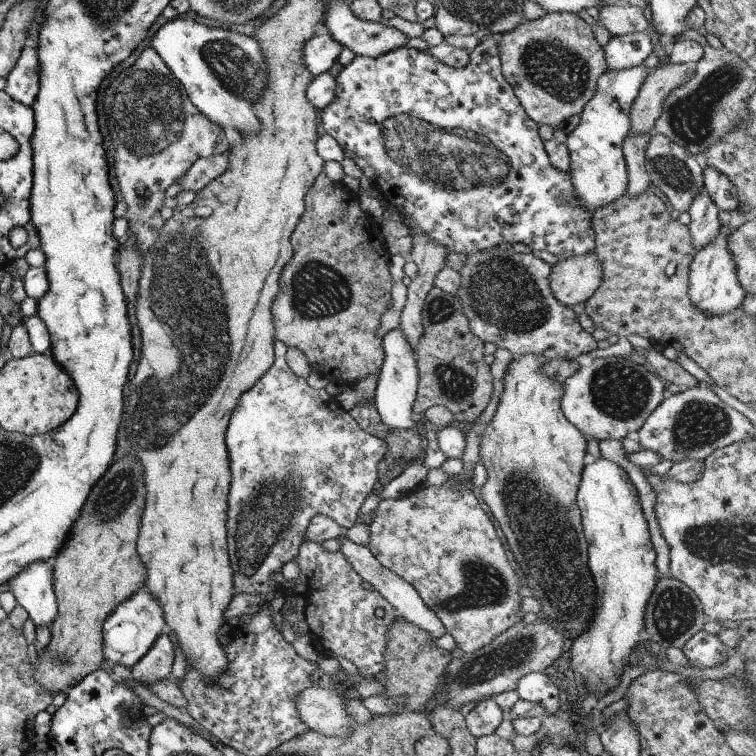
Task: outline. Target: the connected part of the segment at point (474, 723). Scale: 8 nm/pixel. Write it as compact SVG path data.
M494 698L475 703L466 711L466 726L476 738L494 734L503 720L502 710Z

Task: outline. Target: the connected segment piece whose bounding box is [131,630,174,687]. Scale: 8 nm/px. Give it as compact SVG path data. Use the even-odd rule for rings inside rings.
M165 630L154 646L131 668L131 678L144 686L166 680L171 675L174 662L174 644Z

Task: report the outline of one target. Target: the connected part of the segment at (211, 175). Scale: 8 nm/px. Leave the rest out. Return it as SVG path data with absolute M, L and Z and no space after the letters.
M222 153L210 157L202 157L196 160L186 174L176 182L184 192L195 192L204 189L217 176L220 176L228 168L228 155Z

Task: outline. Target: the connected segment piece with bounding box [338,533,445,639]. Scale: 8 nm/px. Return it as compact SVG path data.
M344 533L338 536L338 542L340 542L339 551L344 554L344 558L348 560L350 566L358 572L366 583L370 583L376 591L382 594L382 596L392 604L397 610L399 617L404 618L406 622L416 624L416 626L422 628L422 630L430 632L436 639L444 636L444 625L440 622L436 613L424 604L424 601L420 598L416 589L409 582L406 582L406 580L400 578L400 576L396 576L396 574L388 570L388 568L384 568L384 566L378 562L378 559L370 552L368 547L352 542Z

